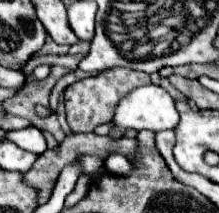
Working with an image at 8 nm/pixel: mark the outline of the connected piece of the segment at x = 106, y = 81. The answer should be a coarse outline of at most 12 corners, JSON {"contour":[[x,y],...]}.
{"contour":[[114,67],[64,92],[74,133],[114,119],[118,101],[152,83],[148,73]]}

